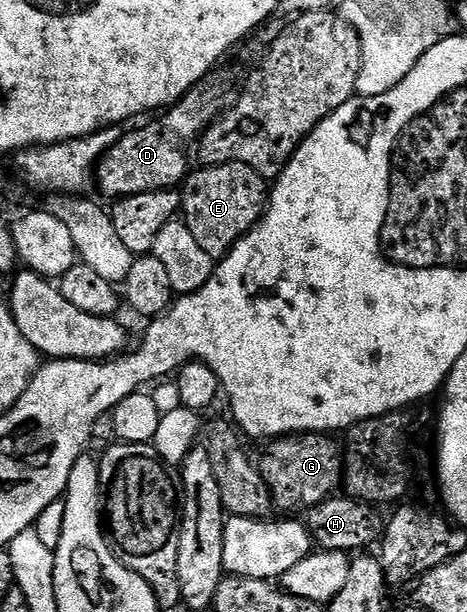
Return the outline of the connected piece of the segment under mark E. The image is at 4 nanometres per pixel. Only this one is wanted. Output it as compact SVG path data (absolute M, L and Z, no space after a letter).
M222 163L216 167L200 166L192 170L181 184L181 219L186 223L189 233L193 233L197 245L209 253L212 261L218 261L235 248L235 243L243 239L251 228L263 218L269 203L269 183L257 174L249 165L240 163Z

